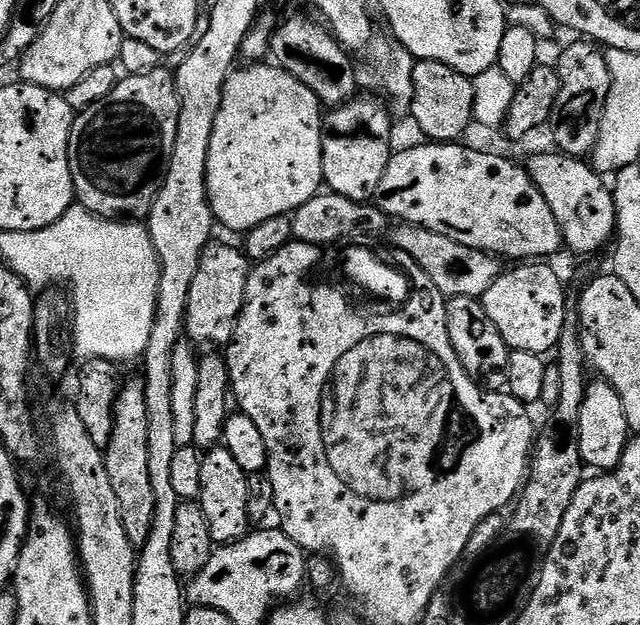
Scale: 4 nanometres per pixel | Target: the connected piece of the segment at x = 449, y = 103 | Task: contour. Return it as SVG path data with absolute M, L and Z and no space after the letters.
M423 59L413 64L413 102L411 119L417 122L424 138L438 143L452 143L474 122L475 89L468 75L461 75L442 63Z

